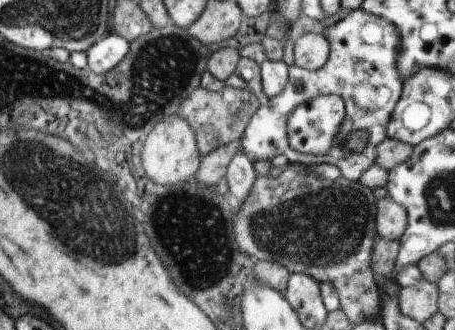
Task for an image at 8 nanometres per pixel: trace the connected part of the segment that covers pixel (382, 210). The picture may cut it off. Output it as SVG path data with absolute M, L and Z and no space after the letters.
M387 193L377 201L377 234L387 240L399 240L407 224L404 207Z

